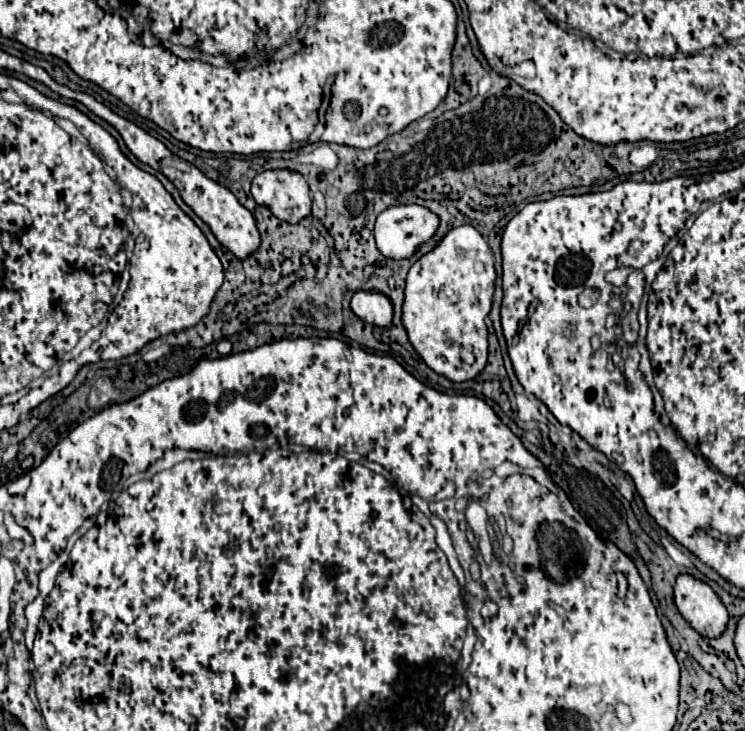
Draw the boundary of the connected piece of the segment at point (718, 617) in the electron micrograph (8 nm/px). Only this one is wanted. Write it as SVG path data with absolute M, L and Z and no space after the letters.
M680 575L674 587L674 599L682 617L702 637L720 637L728 625L728 611L718 595L692 575Z

